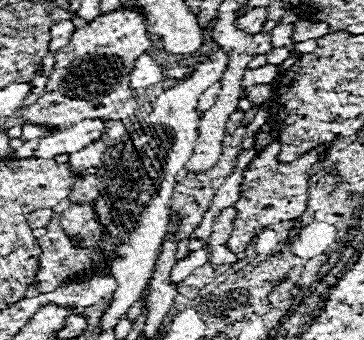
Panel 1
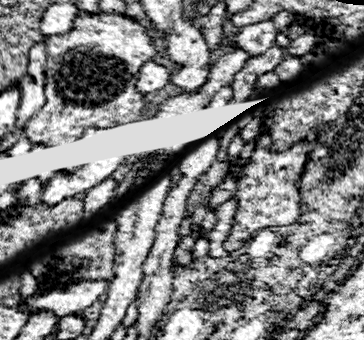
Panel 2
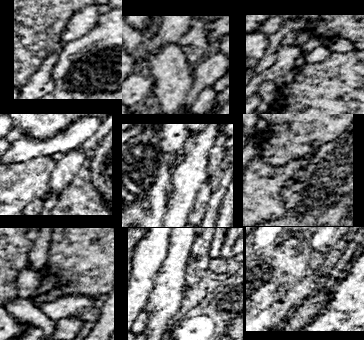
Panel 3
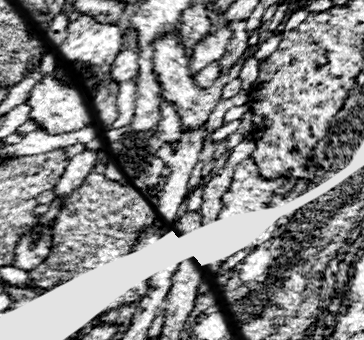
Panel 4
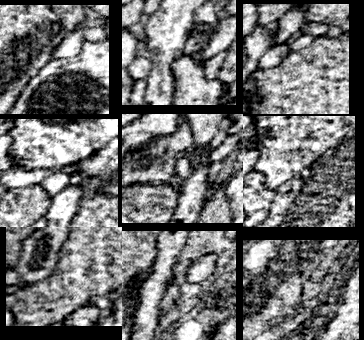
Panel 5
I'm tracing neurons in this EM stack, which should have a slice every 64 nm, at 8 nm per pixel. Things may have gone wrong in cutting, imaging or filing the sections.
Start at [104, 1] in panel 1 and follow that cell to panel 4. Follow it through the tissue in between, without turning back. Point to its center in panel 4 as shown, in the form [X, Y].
[108, 11]

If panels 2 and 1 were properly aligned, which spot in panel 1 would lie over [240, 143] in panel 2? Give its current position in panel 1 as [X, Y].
[247, 152]

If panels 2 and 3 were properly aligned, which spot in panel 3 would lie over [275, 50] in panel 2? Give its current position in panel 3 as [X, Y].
[269, 53]

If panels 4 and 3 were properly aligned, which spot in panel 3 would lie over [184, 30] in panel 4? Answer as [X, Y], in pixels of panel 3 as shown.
[186, 54]

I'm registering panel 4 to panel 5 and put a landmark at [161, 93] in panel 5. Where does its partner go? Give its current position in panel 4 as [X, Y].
[151, 96]

